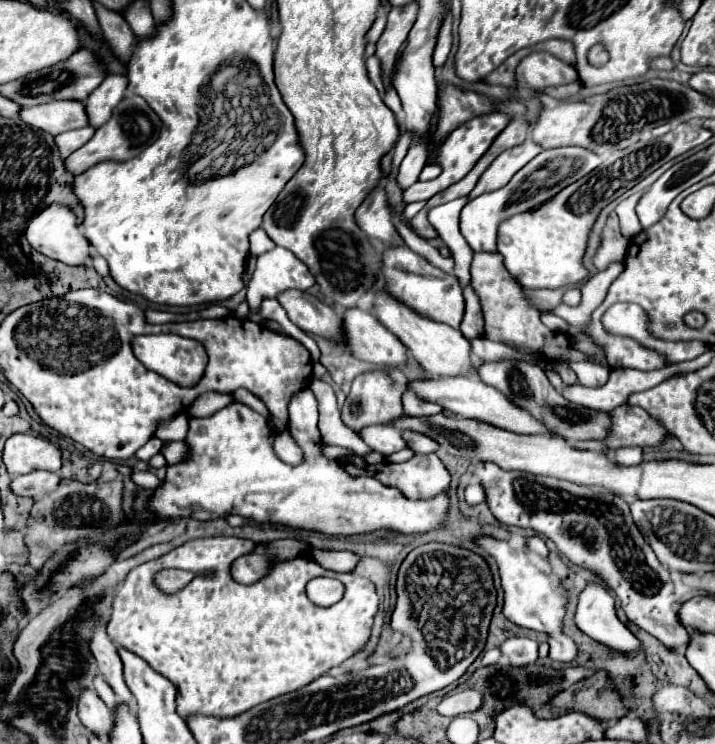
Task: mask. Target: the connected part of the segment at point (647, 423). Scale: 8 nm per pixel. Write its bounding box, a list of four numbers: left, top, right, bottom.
[574,405,666,451]

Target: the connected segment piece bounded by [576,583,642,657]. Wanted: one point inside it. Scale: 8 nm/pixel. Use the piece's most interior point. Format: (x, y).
(595, 615)

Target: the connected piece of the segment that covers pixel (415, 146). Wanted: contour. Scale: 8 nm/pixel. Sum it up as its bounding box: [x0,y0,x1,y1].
[398,137,430,191]

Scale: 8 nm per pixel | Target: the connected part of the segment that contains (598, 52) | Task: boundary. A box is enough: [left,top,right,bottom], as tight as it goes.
[588,43,608,65]

